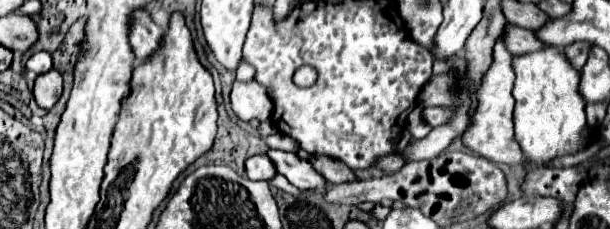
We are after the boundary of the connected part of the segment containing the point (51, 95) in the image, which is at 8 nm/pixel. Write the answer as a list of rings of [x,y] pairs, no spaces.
[[[50,70],[36,78],[34,82],[34,98],[36,104],[44,110],[50,110],[62,94],[62,76],[56,70]]]

